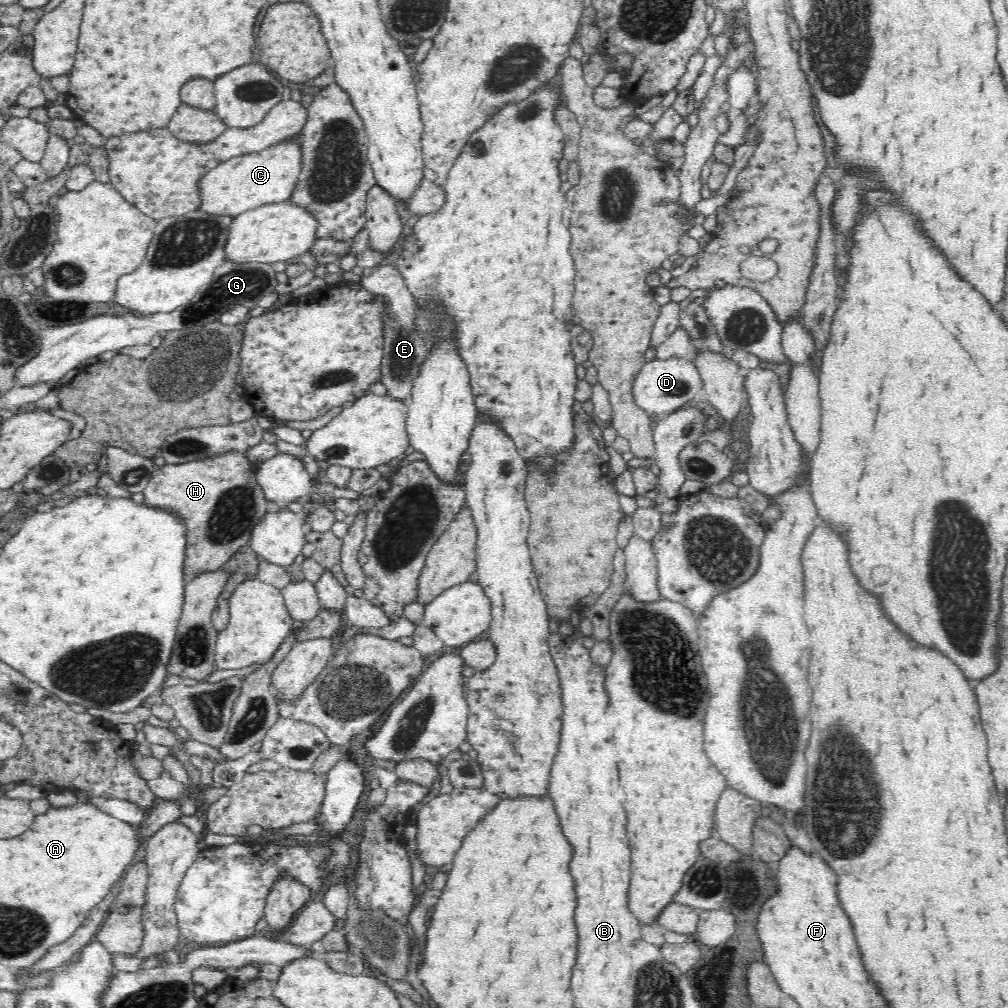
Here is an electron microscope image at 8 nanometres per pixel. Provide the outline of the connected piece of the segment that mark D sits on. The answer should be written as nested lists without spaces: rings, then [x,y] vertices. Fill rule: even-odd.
[[[671,356],[664,360],[653,359],[641,365],[634,380],[632,392],[636,405],[646,414],[667,416],[674,413],[688,399],[702,395],[703,380],[692,359]]]

